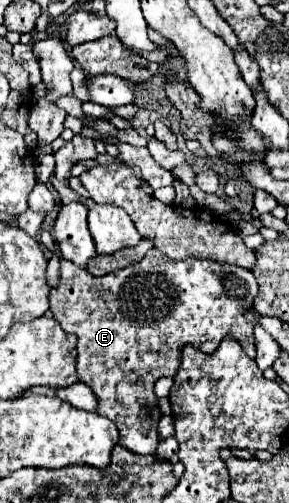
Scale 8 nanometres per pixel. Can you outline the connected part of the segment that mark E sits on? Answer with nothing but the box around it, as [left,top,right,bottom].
[49,249,259,455]

